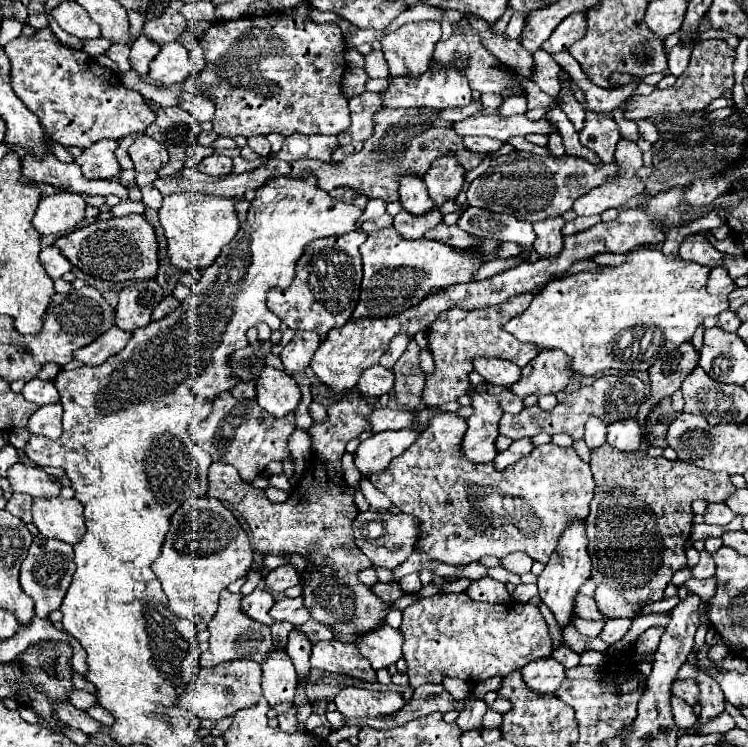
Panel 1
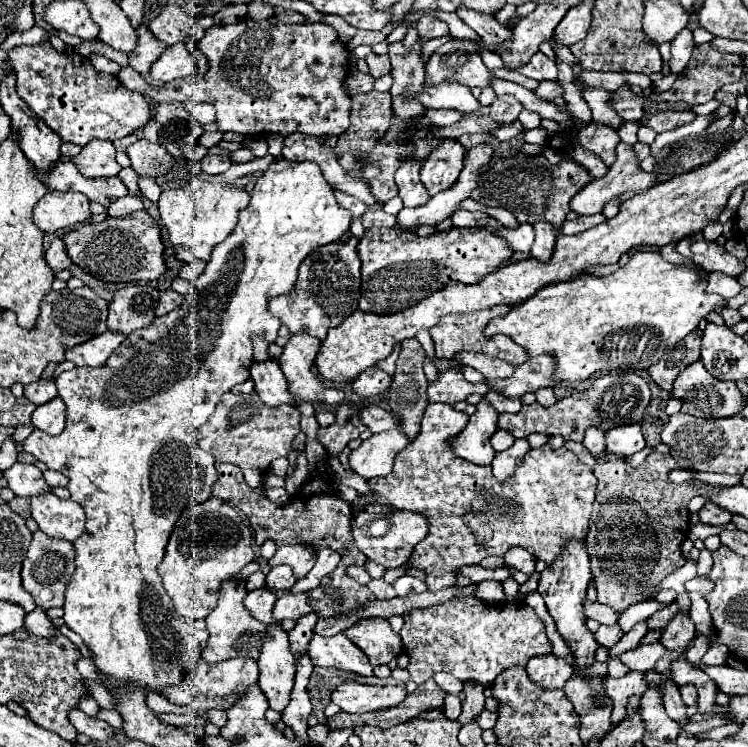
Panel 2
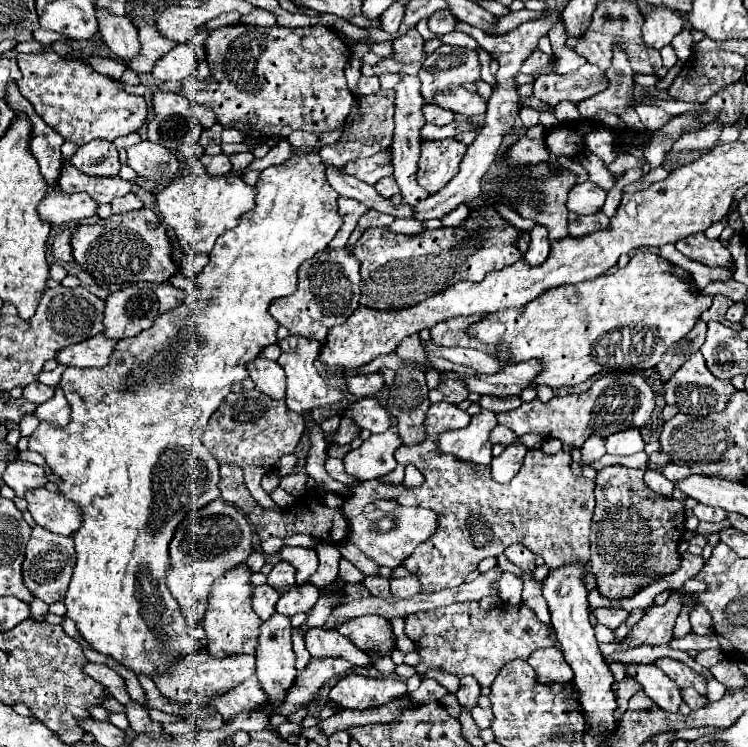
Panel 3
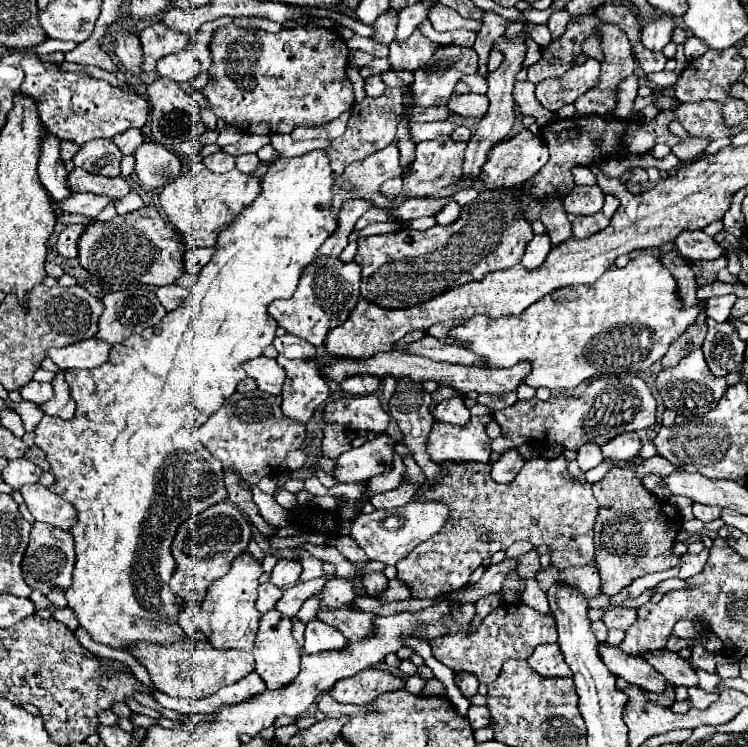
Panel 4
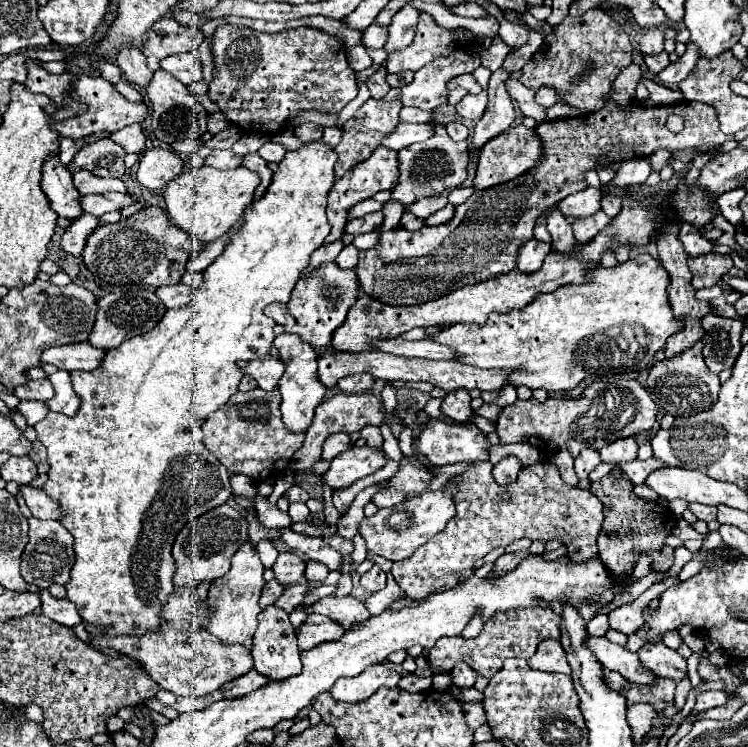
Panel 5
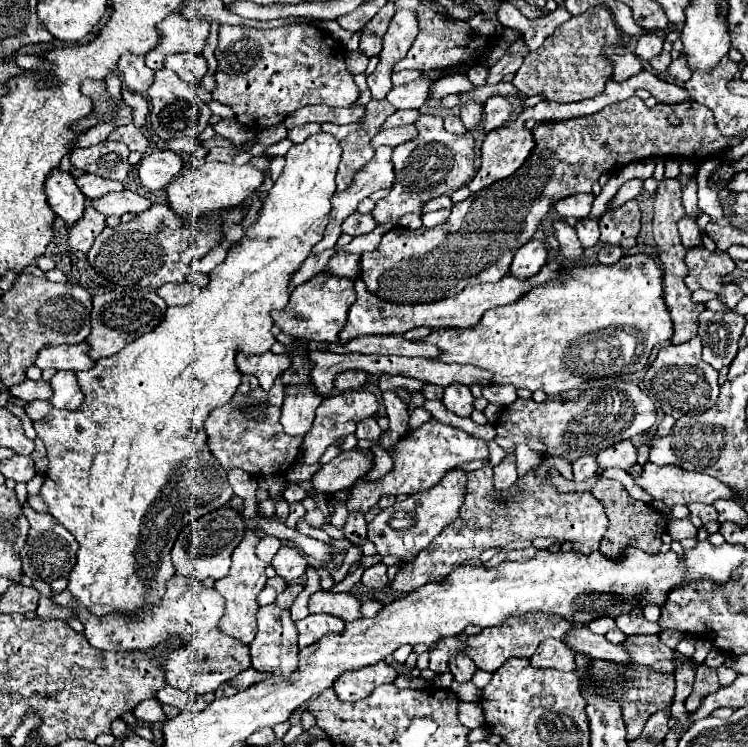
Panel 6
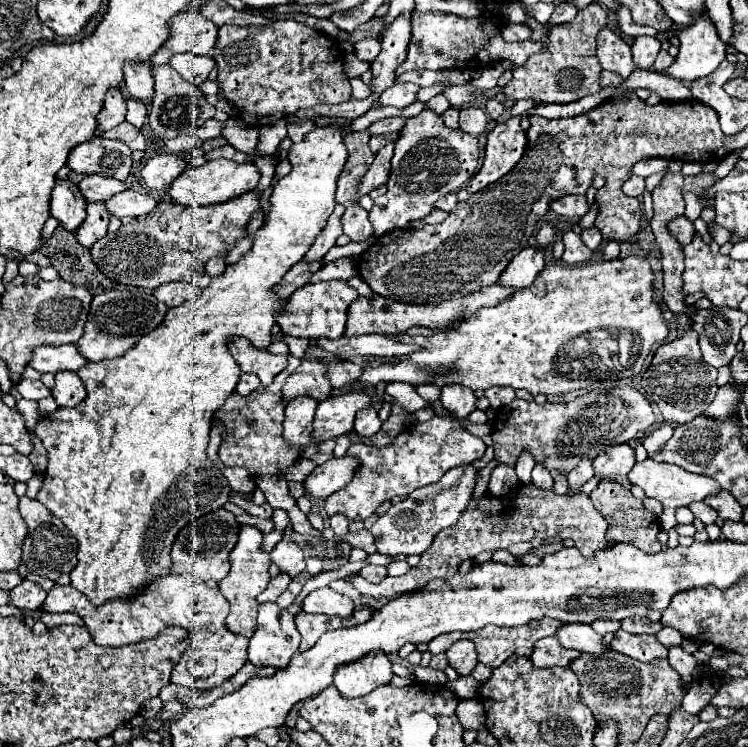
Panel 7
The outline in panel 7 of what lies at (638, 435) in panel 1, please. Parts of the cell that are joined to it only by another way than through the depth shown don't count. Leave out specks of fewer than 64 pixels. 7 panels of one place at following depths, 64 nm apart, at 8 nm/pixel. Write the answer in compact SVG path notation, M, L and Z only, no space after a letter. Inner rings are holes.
M620 444L594 458L594 474L602 480L618 482L622 488L630 490L632 484L626 478L626 474L630 472L632 462L636 462L634 450L628 444Z

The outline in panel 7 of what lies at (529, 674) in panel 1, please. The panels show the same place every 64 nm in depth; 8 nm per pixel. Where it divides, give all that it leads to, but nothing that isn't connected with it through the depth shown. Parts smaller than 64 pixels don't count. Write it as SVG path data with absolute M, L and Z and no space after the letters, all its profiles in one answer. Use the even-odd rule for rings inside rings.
M548 636L534 644L530 660L536 668L552 668L552 666L568 666L568 662L574 660L576 656L580 656L576 650L568 650L556 640L556 636Z

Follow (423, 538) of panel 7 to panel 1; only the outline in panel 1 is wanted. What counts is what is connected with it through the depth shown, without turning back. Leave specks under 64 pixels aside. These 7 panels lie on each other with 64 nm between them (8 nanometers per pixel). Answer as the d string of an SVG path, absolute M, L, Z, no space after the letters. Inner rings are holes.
M360 512L352 524L354 530L354 542L356 546L372 560L374 566L382 566L388 570L394 570L396 566L400 566L414 550L414 544L420 538L420 522L418 518L398 512Z

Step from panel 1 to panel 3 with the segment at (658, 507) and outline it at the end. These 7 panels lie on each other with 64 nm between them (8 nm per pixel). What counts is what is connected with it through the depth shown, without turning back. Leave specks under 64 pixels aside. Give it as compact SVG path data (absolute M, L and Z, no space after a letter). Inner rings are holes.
M655 452L649 456L647 467L648 469L656 470L661 473L664 464L668 464L668 462L670 462L670 458L666 458L662 452ZM608 466L596 478L596 510L592 518L592 556L598 592L608 598L628 598L648 586L654 576L670 574L680 566L678 542L684 528L684 504L652 492L644 484L644 470Z

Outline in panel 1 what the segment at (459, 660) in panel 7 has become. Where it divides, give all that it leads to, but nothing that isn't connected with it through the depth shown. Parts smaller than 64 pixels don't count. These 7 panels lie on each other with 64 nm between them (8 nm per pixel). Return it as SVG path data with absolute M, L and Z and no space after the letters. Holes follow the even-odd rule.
M470 692L462 702L464 702L464 708L462 708L462 712L460 712L456 724L458 724L462 730L464 730L464 728L468 728L468 730L482 728L482 726L480 726L480 720L482 720L484 712L488 710L486 702L484 702L482 698L476 698L474 692Z

